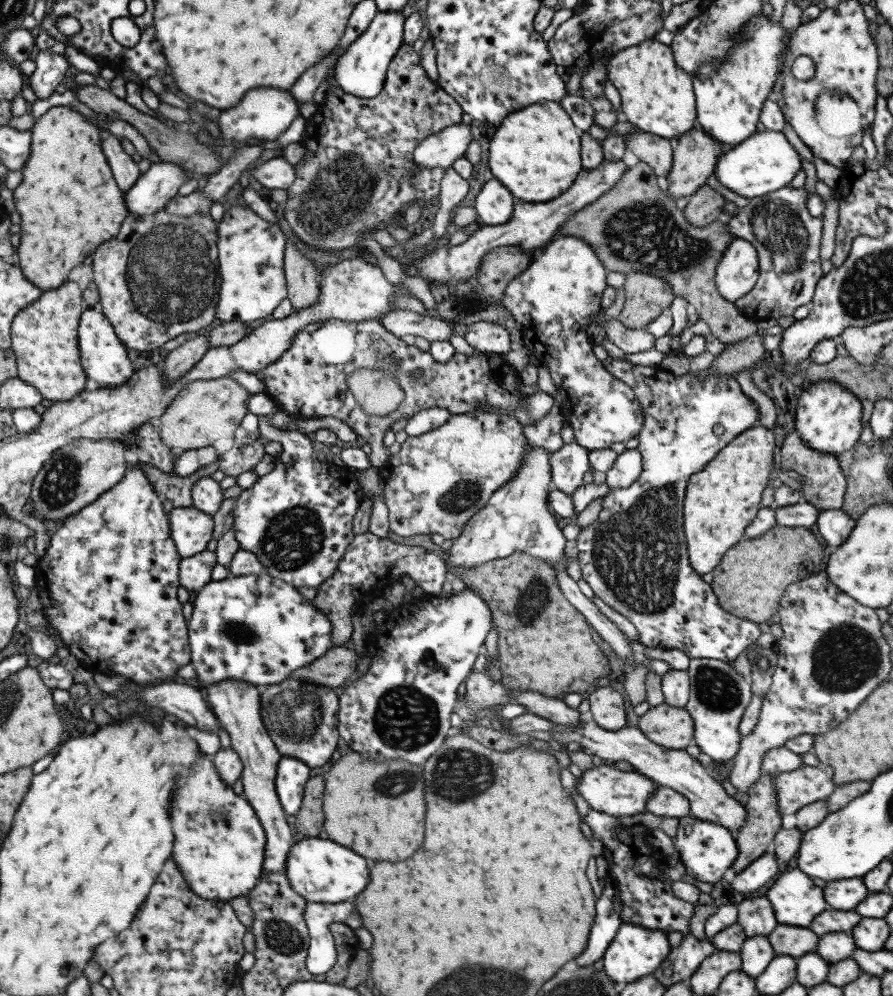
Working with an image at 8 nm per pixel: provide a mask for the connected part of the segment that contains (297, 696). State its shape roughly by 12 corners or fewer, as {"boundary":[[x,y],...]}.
{"boundary":[[286,679],[261,690],[281,756],[337,749],[339,691]]}

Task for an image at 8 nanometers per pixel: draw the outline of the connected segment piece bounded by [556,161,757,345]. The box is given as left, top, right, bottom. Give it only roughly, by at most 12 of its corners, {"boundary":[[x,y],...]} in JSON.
{"boundary":[[640,161],[566,220],[608,272],[668,282],[726,345],[757,333],[715,286],[734,234],[690,224]]}

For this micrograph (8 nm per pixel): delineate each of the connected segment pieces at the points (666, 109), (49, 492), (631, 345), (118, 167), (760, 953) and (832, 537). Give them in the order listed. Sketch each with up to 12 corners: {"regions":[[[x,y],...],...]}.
{"regions":[[[652,38],[606,78],[622,118],[679,139],[696,127],[693,75]],[[78,439],[46,460],[30,509],[64,520],[123,479],[118,439]],[[618,319],[602,322],[607,338],[626,354],[655,348],[646,329]],[[100,127],[102,152],[122,192],[142,176],[135,156]],[[768,936],[747,937],[740,969],[755,979],[776,955]],[[842,509],[820,511],[818,532],[833,548],[844,544],[855,520]]]}

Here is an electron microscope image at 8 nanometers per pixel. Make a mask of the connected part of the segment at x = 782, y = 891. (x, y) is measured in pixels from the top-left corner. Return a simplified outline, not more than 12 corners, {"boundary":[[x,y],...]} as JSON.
{"boundary":[[797,868],[766,892],[778,923],[809,928],[830,906]]}

